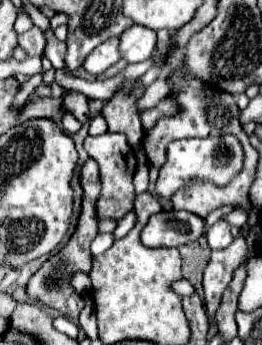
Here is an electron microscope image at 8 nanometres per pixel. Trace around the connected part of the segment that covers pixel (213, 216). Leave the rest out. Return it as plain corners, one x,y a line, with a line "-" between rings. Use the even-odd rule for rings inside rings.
223,206
221,208
213,210
209,216
205,219
205,226
203,236
206,236
211,226
221,218
221,216
228,214
229,212
234,211
235,208
232,206

